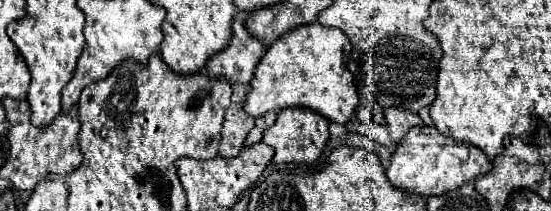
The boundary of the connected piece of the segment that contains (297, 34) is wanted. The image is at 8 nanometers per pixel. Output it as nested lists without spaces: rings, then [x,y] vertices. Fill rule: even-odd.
[[[319,23],[303,25],[285,33],[267,49],[259,69],[255,69],[255,81],[251,81],[251,91],[245,101],[245,113],[251,117],[263,117],[267,111],[281,111],[287,107],[311,109],[333,123],[345,125],[351,121],[360,104],[353,75],[347,69],[347,55],[351,43],[347,35],[339,29],[323,27]]]

